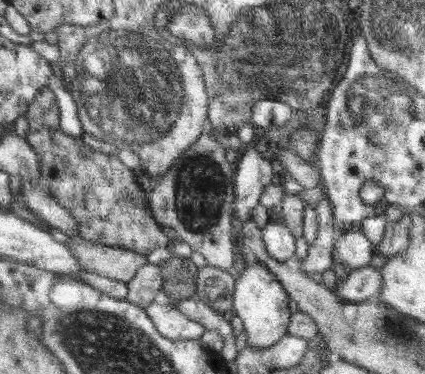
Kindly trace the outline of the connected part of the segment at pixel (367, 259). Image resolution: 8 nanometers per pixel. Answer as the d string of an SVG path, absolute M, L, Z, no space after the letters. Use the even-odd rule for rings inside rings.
M354 228L344 235L337 235L335 265L347 265L353 271L368 266L375 255L375 247L361 230Z

